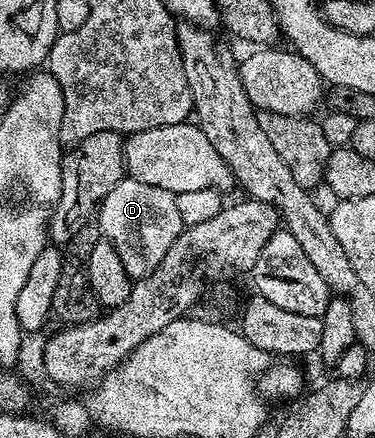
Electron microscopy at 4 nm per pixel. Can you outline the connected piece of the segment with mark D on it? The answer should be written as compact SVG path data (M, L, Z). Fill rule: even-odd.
M128 177L117 183L113 192L99 203L97 225L102 237L117 248L117 254L125 264L125 272L132 280L152 274L161 260L165 260L165 252L173 248L173 240L177 240L185 228L181 212L177 212L175 195L165 188L153 188L153 184L141 184Z

